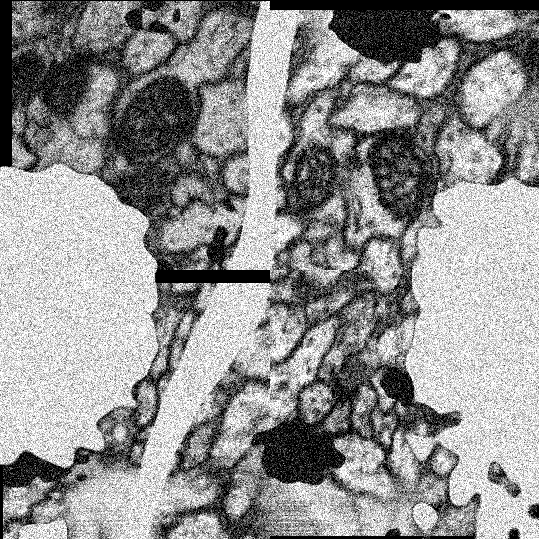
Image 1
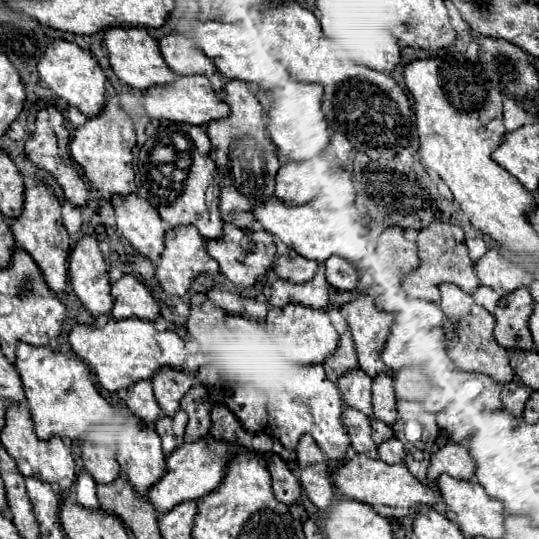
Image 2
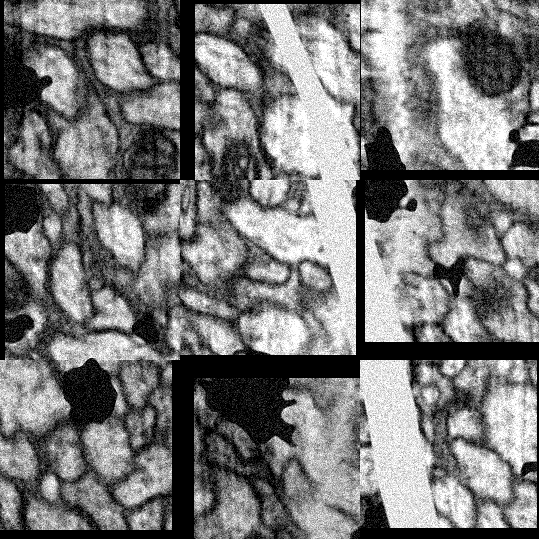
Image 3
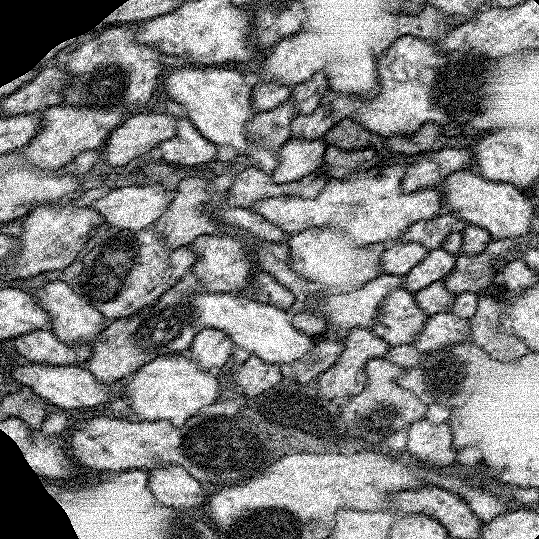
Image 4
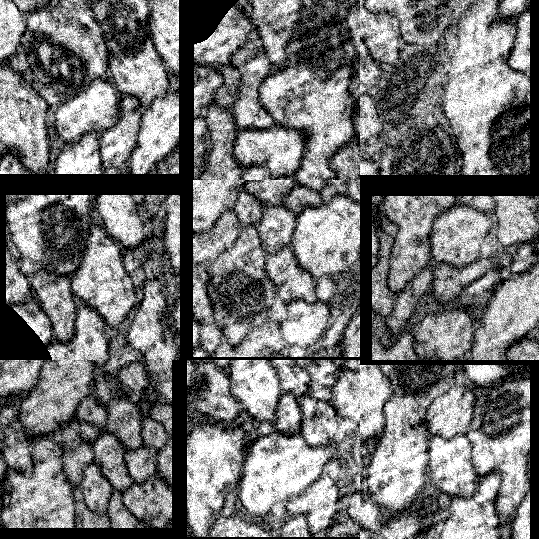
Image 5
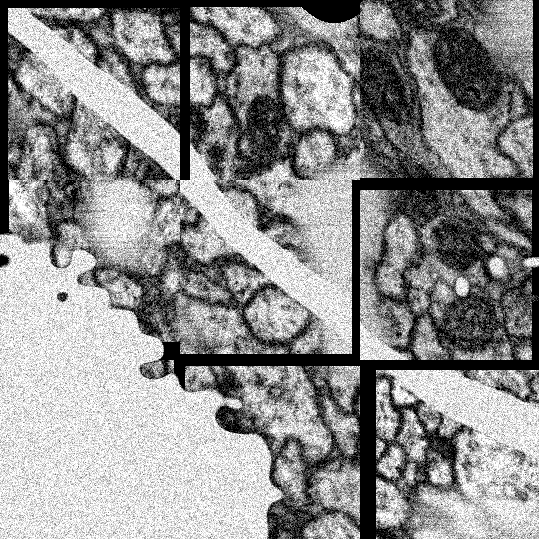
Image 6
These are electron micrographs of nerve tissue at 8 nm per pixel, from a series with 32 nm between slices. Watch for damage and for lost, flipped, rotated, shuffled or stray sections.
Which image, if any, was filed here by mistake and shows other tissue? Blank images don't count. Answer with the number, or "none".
none

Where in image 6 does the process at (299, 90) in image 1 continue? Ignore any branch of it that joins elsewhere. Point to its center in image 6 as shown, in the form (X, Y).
(242, 23)

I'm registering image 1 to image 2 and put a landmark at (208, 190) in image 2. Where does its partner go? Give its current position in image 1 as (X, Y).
(356, 198)

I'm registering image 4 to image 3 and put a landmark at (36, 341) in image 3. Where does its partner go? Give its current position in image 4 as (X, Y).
(160, 71)

